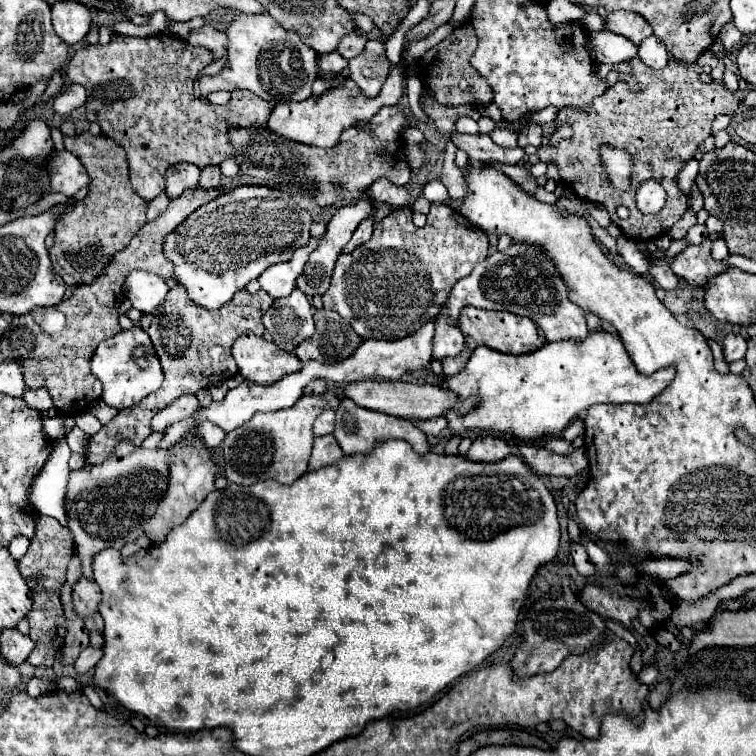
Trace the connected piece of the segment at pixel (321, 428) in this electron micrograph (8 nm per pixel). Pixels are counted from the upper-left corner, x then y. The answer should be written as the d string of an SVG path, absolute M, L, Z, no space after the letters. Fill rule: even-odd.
M325 410L321 416L317 416L317 420L313 424L313 434L315 436L327 436L333 432L333 426L335 426L335 412Z

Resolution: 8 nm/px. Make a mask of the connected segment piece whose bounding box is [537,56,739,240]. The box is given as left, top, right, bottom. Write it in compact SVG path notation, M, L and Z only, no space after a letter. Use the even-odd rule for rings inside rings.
M637 56L627 60L631 64L631 74L639 84L639 92L631 94L627 82L617 82L607 94L595 98L587 110L559 110L555 124L567 122L573 126L575 134L571 140L561 140L557 146L539 146L537 156L541 162L557 164L561 182L569 184L575 194L583 200L601 204L607 208L613 224L631 240L655 240L663 236L687 210L687 198L677 188L677 174L687 160L693 158L697 146L711 136L711 122L719 114L733 114L739 106L737 94L727 90L719 82L703 84L699 80L697 68L669 60L663 70L647 68ZM601 146L615 146L627 150L633 160L633 174L629 190L611 190L607 186L607 174L601 166ZM647 178L657 180L667 190L665 208L657 214L641 214L635 208L635 190ZM617 204L629 208L629 218L619 220L615 216Z

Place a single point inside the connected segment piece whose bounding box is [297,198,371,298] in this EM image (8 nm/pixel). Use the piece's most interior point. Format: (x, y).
(314, 279)

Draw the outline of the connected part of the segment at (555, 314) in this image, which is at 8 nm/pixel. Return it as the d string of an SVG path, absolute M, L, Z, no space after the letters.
M513 242L507 250L491 254L485 262L479 262L467 278L461 278L449 298L447 298L447 316L449 324L459 322L459 314L465 306L475 306L483 310L505 310L511 314L531 318L543 332L549 342L557 340L583 340L587 336L585 314L569 298L569 288L559 278L555 264L539 250L525 242Z

